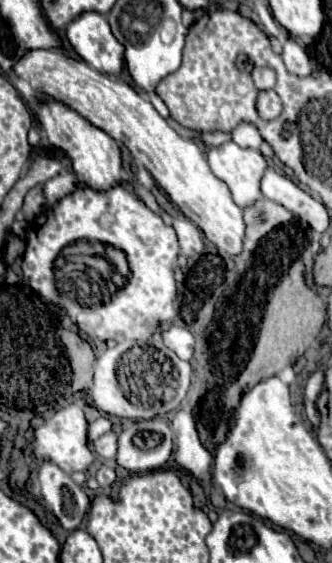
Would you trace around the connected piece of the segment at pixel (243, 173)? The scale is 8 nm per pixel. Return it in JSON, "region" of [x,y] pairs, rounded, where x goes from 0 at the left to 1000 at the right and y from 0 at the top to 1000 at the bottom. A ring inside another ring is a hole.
{"region":[[[708,252],[636,263],[623,270],[630,298],[654,316],[666,316],[720,369],[750,369],[786,352],[780,320],[804,302],[804,288],[780,266],[726,263]]]}

